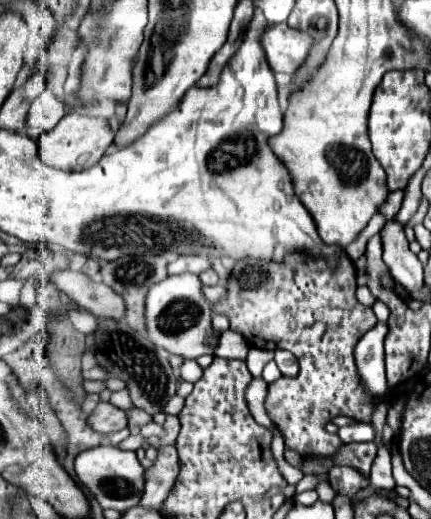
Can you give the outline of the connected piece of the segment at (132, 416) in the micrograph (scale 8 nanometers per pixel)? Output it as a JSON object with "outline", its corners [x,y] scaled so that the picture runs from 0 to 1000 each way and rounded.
{"outline":[[[309,784],[295,800],[299,800],[299,827],[304,827],[304,834],[313,834],[313,838],[323,834],[323,827],[327,827],[336,815],[346,815],[346,811],[350,811],[350,807],[346,807],[350,800],[341,800],[341,796],[323,792],[318,784]]]}

